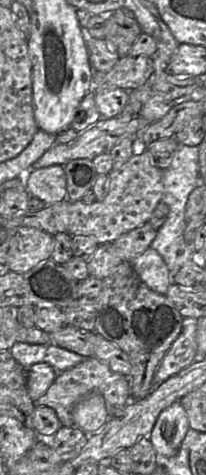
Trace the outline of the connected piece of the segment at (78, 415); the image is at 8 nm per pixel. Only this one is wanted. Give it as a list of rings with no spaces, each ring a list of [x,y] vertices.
[[[93,395],[81,399],[73,407],[72,417],[75,426],[90,435],[103,428],[109,419],[109,413],[103,397]]]

